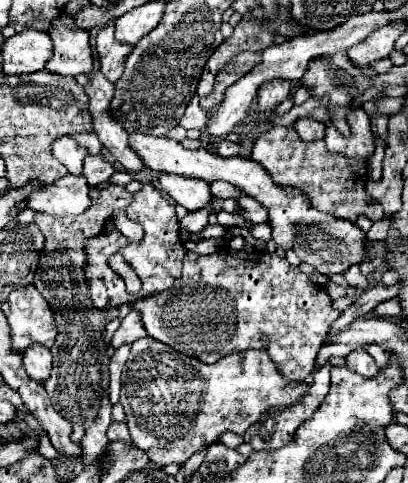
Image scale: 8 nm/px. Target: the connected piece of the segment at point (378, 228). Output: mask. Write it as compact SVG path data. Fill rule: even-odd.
M384 215L384 219L378 221L378 223L374 223L372 229L366 233L366 235L368 235L368 241L370 241L370 243L374 243L374 241L386 241L388 231L390 231L390 225L392 225L392 223L390 223L390 217Z

